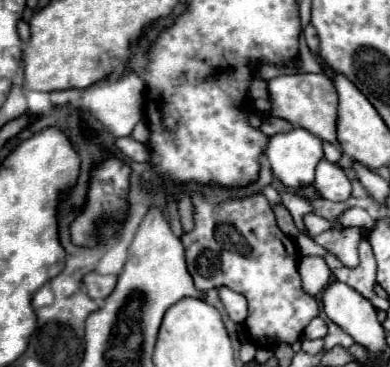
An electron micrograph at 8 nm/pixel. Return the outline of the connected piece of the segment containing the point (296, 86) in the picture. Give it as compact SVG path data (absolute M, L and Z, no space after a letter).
M293 73L293 75L279 75L267 81L267 93L271 103L271 115L287 119L313 135L337 143L335 139L335 117L337 117L337 93L333 91L333 83L325 73Z

